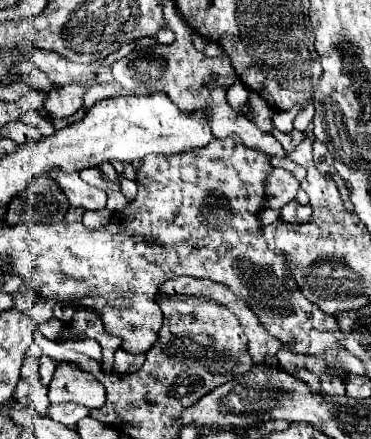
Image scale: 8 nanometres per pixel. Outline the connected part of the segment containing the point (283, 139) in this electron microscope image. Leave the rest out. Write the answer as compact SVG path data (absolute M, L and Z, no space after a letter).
M272 131L272 135L280 141L280 145L284 147L284 151L286 153L292 153L300 143L302 143L302 139L306 139L306 135L302 133L302 131L290 131L290 133L280 133L280 131Z

